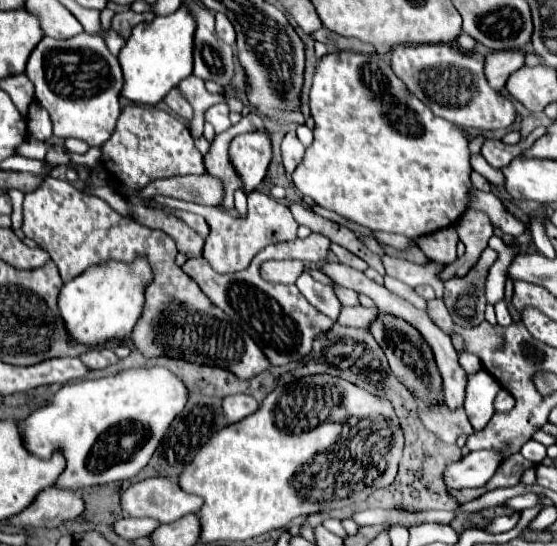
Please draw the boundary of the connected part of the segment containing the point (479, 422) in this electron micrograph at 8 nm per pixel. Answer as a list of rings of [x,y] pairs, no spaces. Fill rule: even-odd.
[[[485,370],[467,374],[467,388],[465,388],[465,412],[473,430],[479,430],[487,424],[493,416],[493,400],[501,390],[499,382]]]

